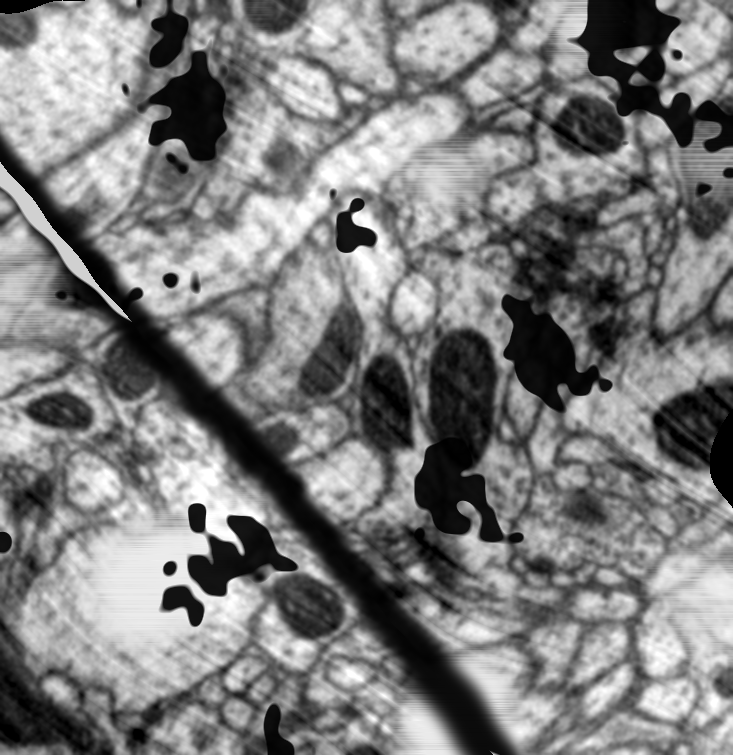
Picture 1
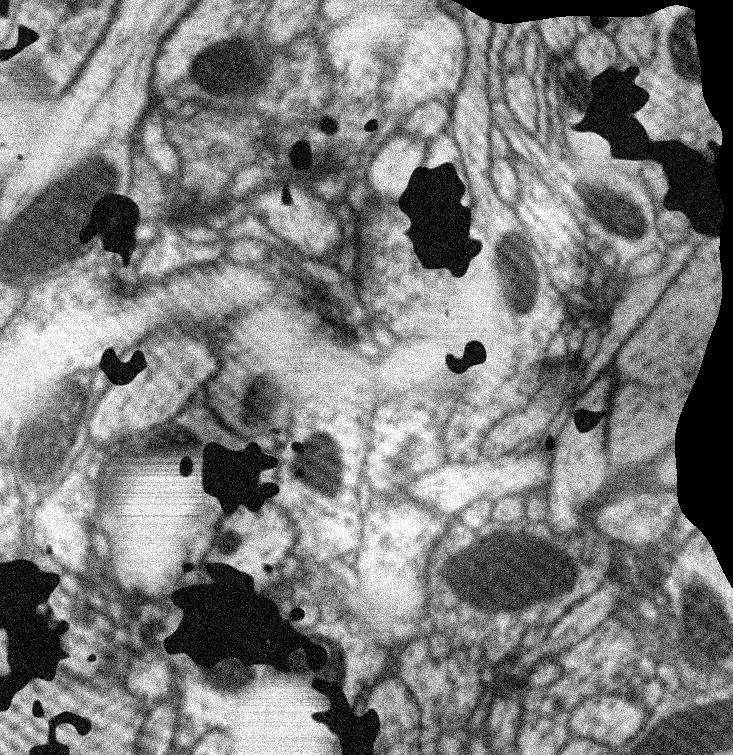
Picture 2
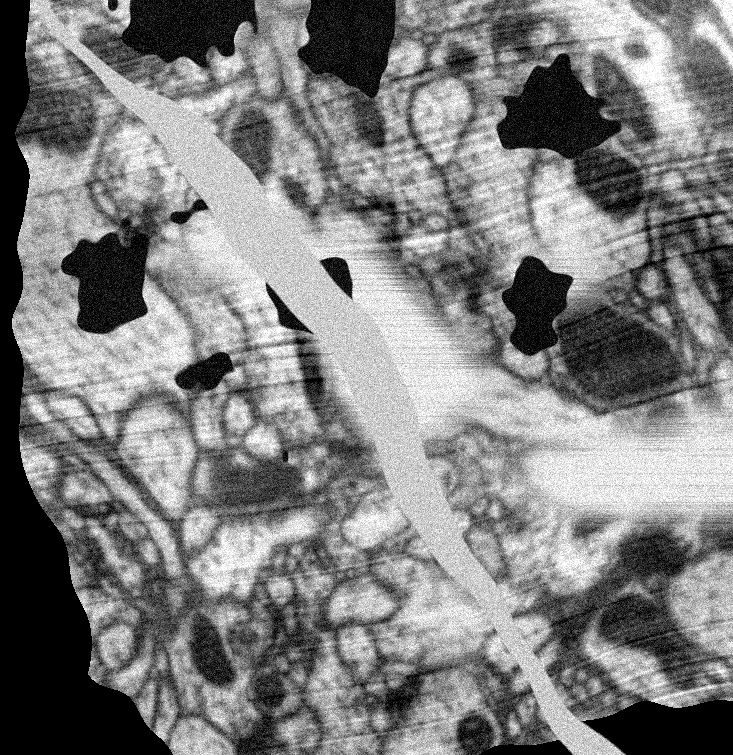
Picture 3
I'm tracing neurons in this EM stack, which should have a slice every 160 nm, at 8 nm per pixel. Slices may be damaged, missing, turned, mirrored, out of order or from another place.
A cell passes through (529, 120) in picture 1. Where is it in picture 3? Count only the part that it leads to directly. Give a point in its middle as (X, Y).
(226, 65)

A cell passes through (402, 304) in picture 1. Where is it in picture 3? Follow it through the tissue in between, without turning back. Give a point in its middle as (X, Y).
(347, 233)

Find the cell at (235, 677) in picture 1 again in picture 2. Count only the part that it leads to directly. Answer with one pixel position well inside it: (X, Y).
(214, 749)

